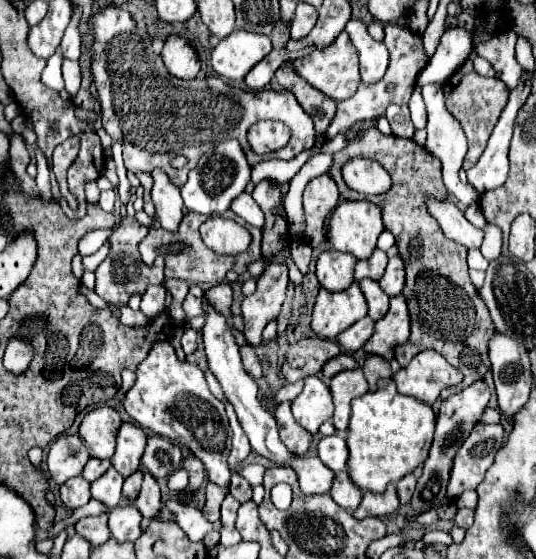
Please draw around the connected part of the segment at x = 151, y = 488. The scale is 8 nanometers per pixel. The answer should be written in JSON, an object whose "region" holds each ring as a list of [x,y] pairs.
{"region":[[[145,472],[145,480],[143,480],[141,492],[139,492],[137,500],[135,500],[135,506],[143,514],[143,518],[147,518],[147,520],[153,520],[153,518],[161,516],[159,486],[157,486],[155,478],[149,472]]]}

